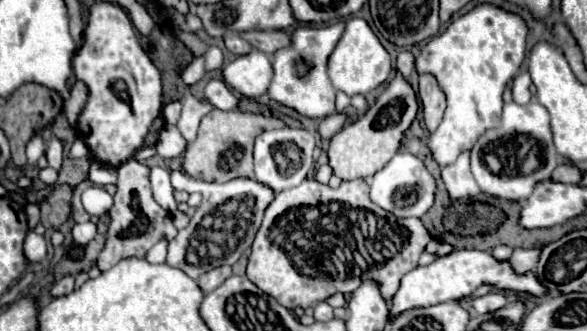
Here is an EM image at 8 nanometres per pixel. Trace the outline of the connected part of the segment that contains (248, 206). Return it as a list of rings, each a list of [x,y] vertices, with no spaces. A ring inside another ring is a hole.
[[[234,179],[224,185],[212,183],[202,189],[204,203],[196,209],[190,219],[190,225],[168,243],[168,259],[170,267],[182,269],[188,277],[198,279],[204,271],[210,271],[218,265],[234,265],[238,257],[252,245],[254,233],[260,229],[260,219],[264,217],[264,209],[274,199],[272,191],[262,187],[252,179]],[[204,219],[214,219],[210,229],[204,229]]]

